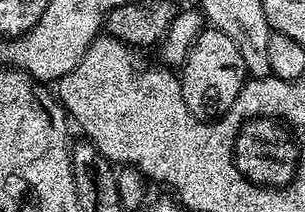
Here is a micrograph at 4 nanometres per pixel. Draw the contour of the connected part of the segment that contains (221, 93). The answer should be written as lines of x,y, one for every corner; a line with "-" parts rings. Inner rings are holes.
205,28
194,40
178,77
186,108
190,108
192,115
201,120
215,120
232,107
238,92
242,92
246,81
244,57
226,32

